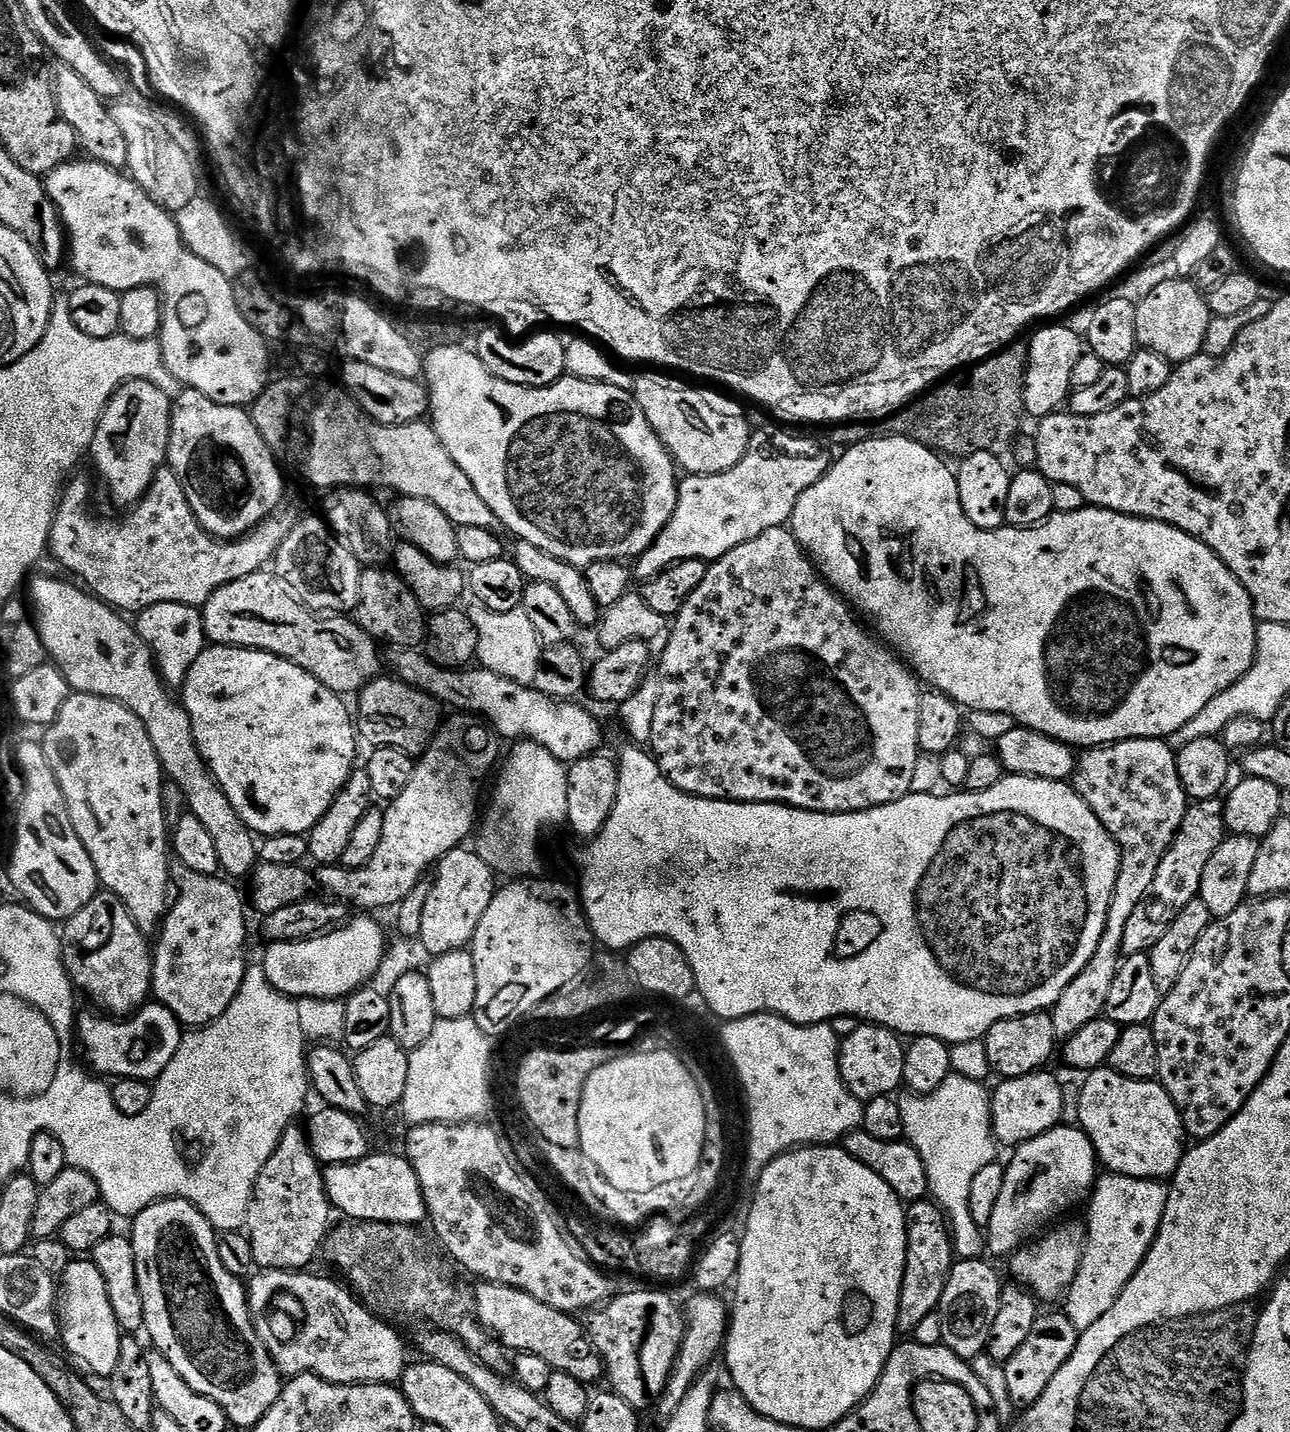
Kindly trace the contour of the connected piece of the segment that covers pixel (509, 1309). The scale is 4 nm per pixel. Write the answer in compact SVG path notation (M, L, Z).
M480 1282L475 1286L476 1319L505 1349L512 1351L513 1348L513 1353L516 1354L538 1354L538 1358L550 1362L555 1371L570 1374L570 1378L578 1378L578 1382L589 1386L595 1385L595 1380L605 1379L602 1358L589 1340L585 1325L581 1321L579 1324L575 1315L554 1310L554 1306L546 1306L538 1302L538 1298L510 1286L487 1282Z

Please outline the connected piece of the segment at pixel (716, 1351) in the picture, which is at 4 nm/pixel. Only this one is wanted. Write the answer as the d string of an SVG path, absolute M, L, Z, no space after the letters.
M696 1294L693 1297L688 1308L686 1304L686 1327L680 1353L676 1359L676 1364L672 1367L672 1376L668 1380L664 1395L658 1401L658 1408L661 1408L664 1414L671 1414L678 1406L678 1402L682 1402L682 1398L686 1398L686 1390L690 1390L690 1386L700 1377L704 1367L717 1359L728 1335L729 1305L723 1304L720 1301L721 1297L716 1294Z

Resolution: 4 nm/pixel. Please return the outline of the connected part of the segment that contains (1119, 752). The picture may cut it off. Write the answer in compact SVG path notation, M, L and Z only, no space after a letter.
M1164 738L1120 740L1102 748L1081 751L1070 783L1120 847L1120 869L1106 930L1102 930L1102 942L1098 942L1094 958L1082 966L1082 974L1062 990L1062 998L1058 998L1050 1010L1054 1030L1060 1038L1078 1034L1082 1026L1104 1016L1110 985L1114 983L1114 974L1118 974L1122 959L1122 933L1126 931L1126 921L1147 896L1150 882L1154 882L1154 874L1158 874L1158 862L1162 862L1174 842L1190 803L1182 778L1178 778L1176 752Z

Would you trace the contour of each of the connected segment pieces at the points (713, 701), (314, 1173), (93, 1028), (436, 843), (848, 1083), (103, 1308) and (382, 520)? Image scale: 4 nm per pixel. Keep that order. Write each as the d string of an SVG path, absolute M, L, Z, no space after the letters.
M787 527L766 530L766 534L758 534L758 538L750 538L750 542L742 542L738 546L734 546L734 550L727 552L722 559L711 561L708 565L706 578L702 578L698 590L694 590L694 594L690 594L690 598L686 598L686 606L682 606L682 610L671 621L670 631L663 641L663 644L665 643L664 653L661 656L659 653L658 656L660 689L658 690L658 706L655 707L654 713L650 752L656 757L656 764L662 770L664 777L678 790L688 792L692 796L701 796L707 800L736 800L740 804L789 804L792 808L804 808L807 812L865 812L867 808L877 808L909 795L912 792L912 783L914 782L914 766L922 754L918 742L918 702L920 701L922 684L912 669L887 644L877 639L867 627L864 629L856 619L858 619L857 613L837 595L832 585L820 575L808 553L801 548Z
M293 1126L287 1128L282 1134L282 1138L278 1142L278 1146L274 1150L274 1154L270 1154L270 1158L266 1162L266 1166L262 1166L262 1174L258 1174L258 1182L252 1191L252 1201L250 1202L250 1210L248 1211L248 1222L246 1225L246 1235L250 1246L254 1246L254 1258L256 1259L257 1269L260 1270L282 1270L283 1272L299 1272L309 1267L308 1263L315 1258L316 1255L321 1255L322 1249L325 1247L326 1241L330 1235L330 1229L333 1227L334 1209L328 1191L326 1190L326 1182L324 1181L324 1168L320 1161L314 1158L314 1154L308 1145L308 1134L303 1127Z
M149 1002L127 1018L109 1018L92 1012L79 1017L78 1044L87 1067L101 1077L155 1082L166 1066L170 1066L174 1054L178 1054L182 1025L178 1017L166 1010L166 1006Z
M456 714L453 717L449 724L447 721L443 730L436 733L435 740L428 745L423 756L416 760L414 778L410 778L406 790L402 790L402 794L398 794L398 798L387 805L384 813L382 842L378 845L374 858L370 858L370 862L366 862L366 866L361 868L345 868L340 864L326 864L319 869L318 888L324 891L321 893L325 897L341 904L347 904L353 909L360 908L356 910L395 909L407 898L410 890L414 890L414 886L418 886L418 882L425 879L439 865L446 854L461 847L467 841L464 839L471 832L473 835L478 824L476 807L480 804L480 779L492 767L493 769L497 767L501 759L501 741L483 719L471 714Z
M861 1023L854 1034L840 1041L840 1073L844 1084L859 1100L865 1102L874 1098L893 1095L904 1083L905 1041L895 1032L881 1024Z
M73 1259L72 1264L66 1266L66 1270L58 1278L58 1319L62 1344L68 1347L69 1354L77 1356L94 1375L111 1378L114 1374L114 1366L118 1366L122 1333L114 1318L114 1309L110 1306L110 1294L106 1294L106 1282L98 1266L92 1263L91 1259Z
M338 488L327 493L323 519L334 535L354 554L361 566L384 566L392 559L394 529L387 507L372 497L373 493L359 488Z

